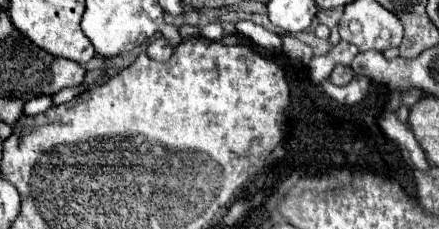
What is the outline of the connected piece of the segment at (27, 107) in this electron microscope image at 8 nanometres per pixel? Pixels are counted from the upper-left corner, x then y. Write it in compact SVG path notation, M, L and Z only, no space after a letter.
M40 96L40 98L28 100L28 102L24 104L24 108L22 108L22 114L26 114L26 116L36 116L36 114L46 112L50 106L52 106L52 96Z

